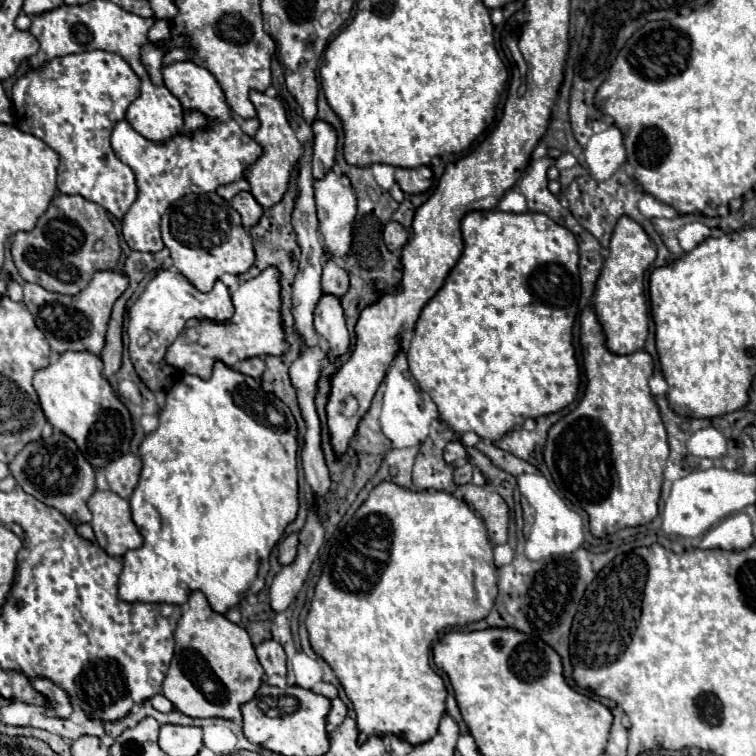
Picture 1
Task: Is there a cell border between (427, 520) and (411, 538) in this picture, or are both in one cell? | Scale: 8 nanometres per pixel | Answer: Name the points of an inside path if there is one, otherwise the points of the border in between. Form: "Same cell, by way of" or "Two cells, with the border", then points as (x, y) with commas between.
Same cell, by way of (414, 534)

